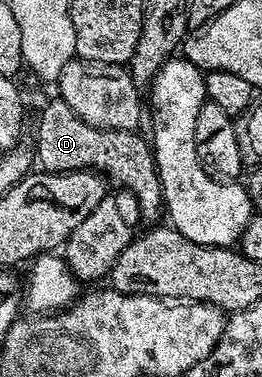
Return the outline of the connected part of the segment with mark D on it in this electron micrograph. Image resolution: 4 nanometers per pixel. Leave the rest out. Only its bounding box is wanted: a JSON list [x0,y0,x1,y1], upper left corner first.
[33,96,165,224]

